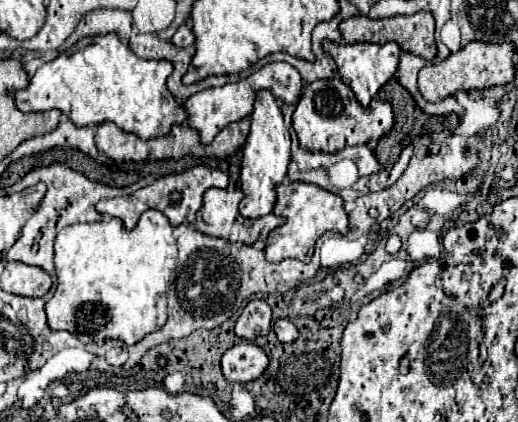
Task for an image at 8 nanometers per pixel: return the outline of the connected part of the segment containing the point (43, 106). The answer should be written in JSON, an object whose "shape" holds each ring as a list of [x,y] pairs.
{"shape":[[[116,33],[94,35],[38,67],[30,85],[16,93],[16,107],[22,113],[60,109],[78,127],[112,121],[122,131],[136,133],[142,139],[164,137],[172,125],[188,119],[186,109],[166,89],[166,79],[172,69],[174,65],[170,61],[148,61],[134,55]]]}

